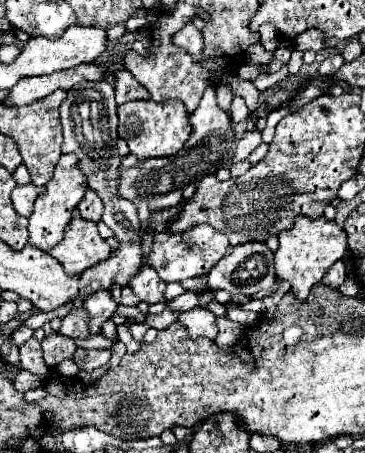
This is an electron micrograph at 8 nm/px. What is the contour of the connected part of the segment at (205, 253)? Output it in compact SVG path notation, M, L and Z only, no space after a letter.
M195 225L189 231L183 233L185 237L175 243L175 233L157 233L153 237L153 247L145 259L145 265L153 267L161 281L185 281L189 277L199 277L211 271L213 265L219 263L219 259L225 255L229 247L229 237L211 225Z

